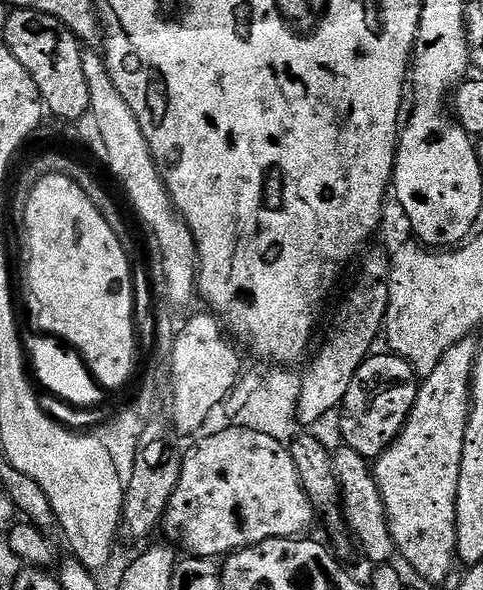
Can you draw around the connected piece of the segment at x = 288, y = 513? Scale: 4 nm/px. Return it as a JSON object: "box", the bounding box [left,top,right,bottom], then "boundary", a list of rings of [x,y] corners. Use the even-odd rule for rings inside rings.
{"box":[165,426,317,558],"boundary":[[[242,426],[235,428],[223,428],[220,432],[215,432],[212,436],[207,436],[204,440],[199,440],[187,452],[187,457],[182,457],[180,466],[180,480],[173,490],[172,498],[168,502],[165,515],[165,528],[167,526],[167,536],[171,540],[179,540],[183,536],[183,544],[186,550],[193,556],[206,556],[208,558],[226,558],[233,552],[241,548],[252,548],[255,544],[260,544],[266,540],[281,540],[284,538],[299,538],[314,520],[317,520],[317,509],[309,502],[309,498],[303,489],[303,483],[299,480],[297,466],[291,457],[291,449],[286,443],[277,438],[269,437],[267,434],[258,433],[257,430],[247,429]]]}

